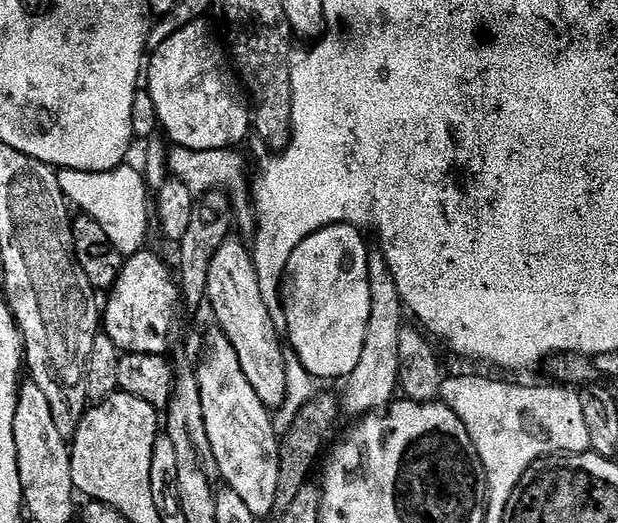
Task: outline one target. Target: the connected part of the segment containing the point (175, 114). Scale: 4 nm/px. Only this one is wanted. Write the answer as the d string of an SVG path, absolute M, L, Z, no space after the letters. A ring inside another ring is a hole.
M200 20L187 24L175 32L162 47L152 51L147 62L147 89L151 100L155 100L160 129L174 147L182 146L188 150L228 150L240 147L240 142L245 137L250 137L251 106L247 101L246 91L231 69L230 59L222 43L221 46L217 43L212 28L206 22Z

